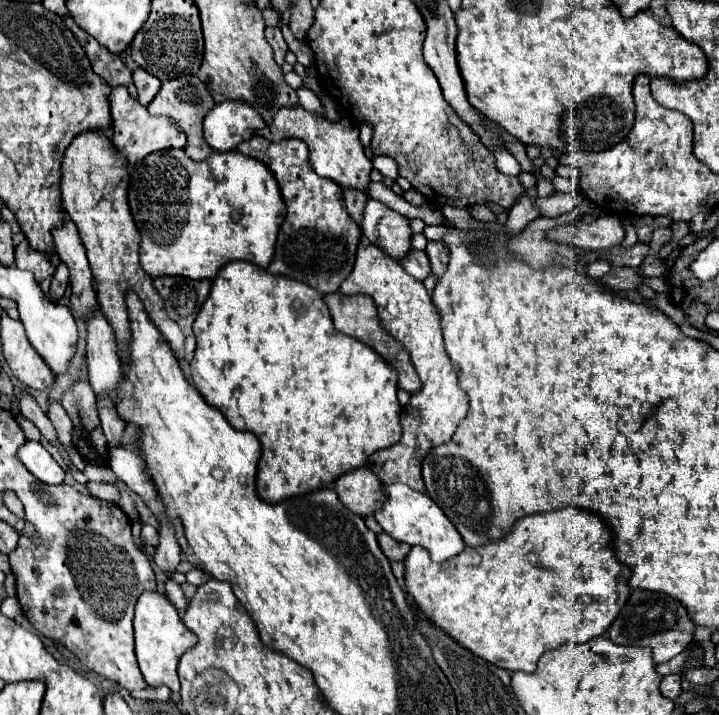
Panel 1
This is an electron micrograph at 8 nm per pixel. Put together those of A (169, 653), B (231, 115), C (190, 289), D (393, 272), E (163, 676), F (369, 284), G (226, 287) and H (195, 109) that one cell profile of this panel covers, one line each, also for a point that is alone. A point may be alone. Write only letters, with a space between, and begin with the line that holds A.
A E
B
C
D F
G
H

